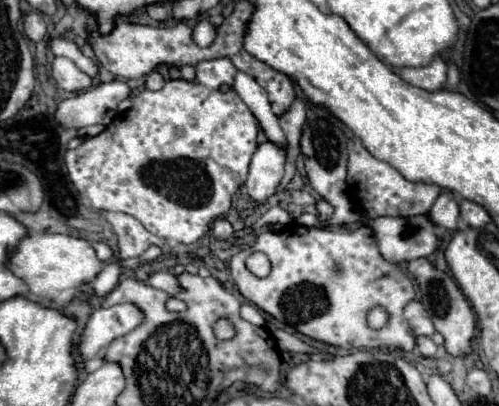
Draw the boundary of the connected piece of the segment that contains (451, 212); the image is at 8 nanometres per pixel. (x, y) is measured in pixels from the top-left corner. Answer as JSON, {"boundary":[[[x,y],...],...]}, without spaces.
{"boundary":[[[441,193],[431,207],[431,221],[443,229],[455,229],[459,219],[459,205],[451,193]]]}

